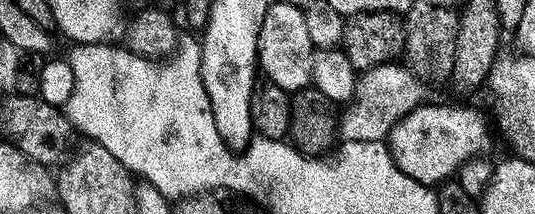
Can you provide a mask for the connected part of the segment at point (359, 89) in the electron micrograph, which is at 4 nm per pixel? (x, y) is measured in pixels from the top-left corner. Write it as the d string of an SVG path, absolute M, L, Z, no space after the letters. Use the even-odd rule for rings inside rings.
M398 62L381 64L361 73L354 86L354 99L345 105L346 112L344 108L340 116L341 139L352 142L385 141L392 126L400 122L400 118L411 115L423 103L422 88L423 81L409 67Z

